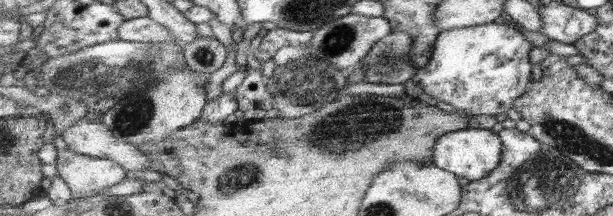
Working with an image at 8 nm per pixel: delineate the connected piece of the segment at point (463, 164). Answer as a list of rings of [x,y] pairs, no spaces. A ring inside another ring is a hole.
[[[469,128],[441,136],[435,144],[434,163],[470,182],[479,181],[489,176],[500,165],[503,152],[504,144],[497,132]]]

